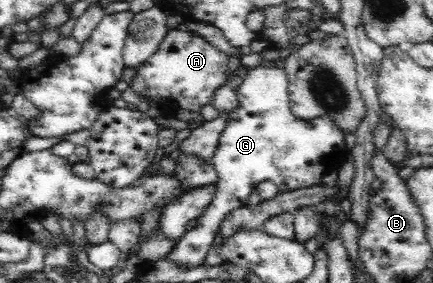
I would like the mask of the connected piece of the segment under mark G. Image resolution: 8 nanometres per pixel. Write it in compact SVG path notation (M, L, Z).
M267 63L249 69L236 96L239 98L240 108L226 115L227 126L223 130L217 150L211 158L215 165L215 171L219 175L212 199L209 204L206 204L196 226L175 244L173 252L166 255L165 258L170 261L196 265L204 263L206 259L210 258L209 250L213 248L221 221L232 210L250 205L251 188L258 182L271 180L279 187L281 193L317 186L321 184L321 178L327 172L336 170L341 165L349 152L345 146L345 134L331 120L328 118L303 120L291 112L285 69Z

